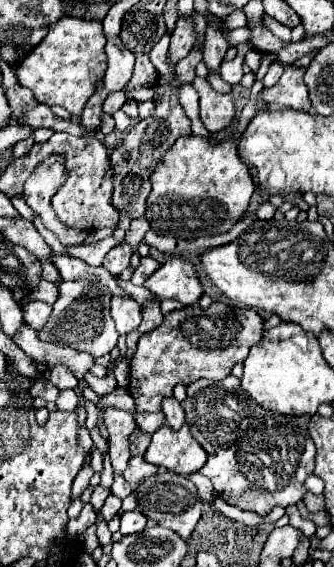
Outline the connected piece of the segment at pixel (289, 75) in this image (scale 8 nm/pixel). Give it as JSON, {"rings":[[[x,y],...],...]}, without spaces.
{"rings":[[[290,66],[278,84],[262,90],[262,100],[266,104],[278,104],[284,108],[294,108],[308,112],[310,110],[310,98],[308,98],[308,86],[304,82],[306,68],[302,66]]]}

